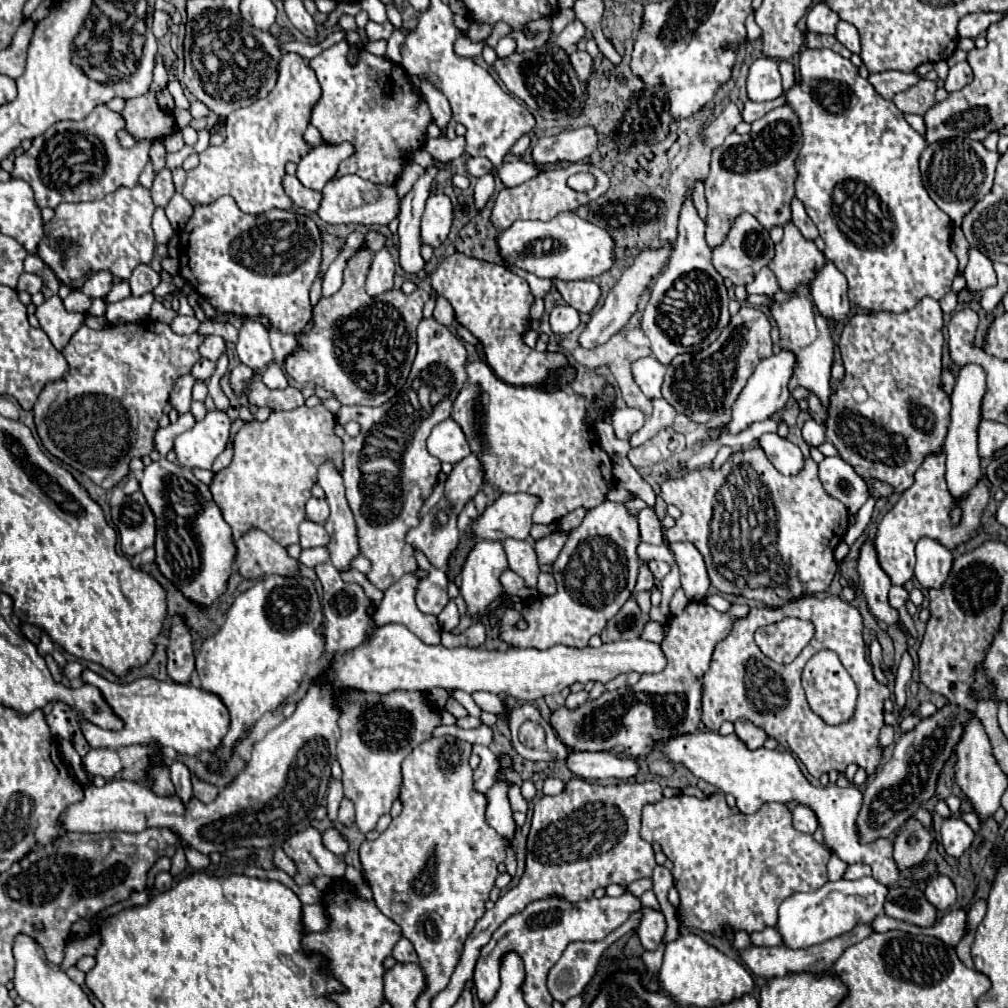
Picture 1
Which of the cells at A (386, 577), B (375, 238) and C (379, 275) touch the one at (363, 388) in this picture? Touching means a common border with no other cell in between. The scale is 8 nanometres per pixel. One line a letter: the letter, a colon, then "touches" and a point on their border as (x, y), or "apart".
A: touches (399, 386)
B: touches (368, 248)
C: touches (365, 282)

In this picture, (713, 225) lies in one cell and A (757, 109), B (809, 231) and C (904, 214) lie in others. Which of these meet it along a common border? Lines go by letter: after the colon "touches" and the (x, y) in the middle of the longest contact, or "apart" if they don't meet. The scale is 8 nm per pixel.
A: touches (768, 112)
B: touches (791, 210)
C: touches (800, 146)

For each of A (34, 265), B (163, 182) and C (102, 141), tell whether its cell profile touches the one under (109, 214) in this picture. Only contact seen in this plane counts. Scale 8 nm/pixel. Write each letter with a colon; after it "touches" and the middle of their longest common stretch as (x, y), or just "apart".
A: touches (42, 260)
B: touches (151, 198)
C: touches (96, 199)

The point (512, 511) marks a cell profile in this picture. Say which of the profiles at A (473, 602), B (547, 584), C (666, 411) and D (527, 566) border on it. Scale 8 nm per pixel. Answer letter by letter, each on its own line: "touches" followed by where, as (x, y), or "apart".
A: touches (489, 539)
B: apart
C: apart
D: touches (514, 538)

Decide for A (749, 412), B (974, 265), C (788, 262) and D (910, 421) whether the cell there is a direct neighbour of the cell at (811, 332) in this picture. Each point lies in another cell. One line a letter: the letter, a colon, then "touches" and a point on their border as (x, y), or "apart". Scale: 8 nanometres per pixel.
A: touches (793, 366)
B: apart
C: touches (795, 290)
D: touches (829, 402)

